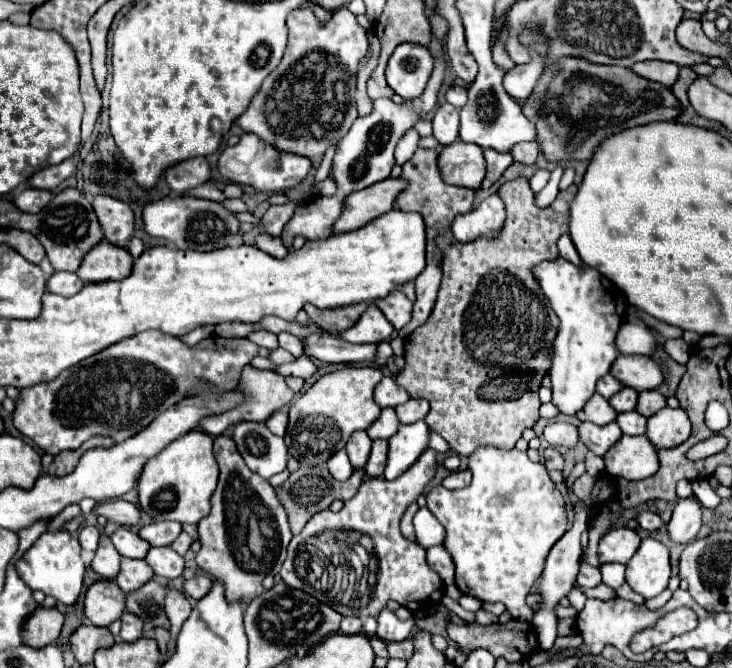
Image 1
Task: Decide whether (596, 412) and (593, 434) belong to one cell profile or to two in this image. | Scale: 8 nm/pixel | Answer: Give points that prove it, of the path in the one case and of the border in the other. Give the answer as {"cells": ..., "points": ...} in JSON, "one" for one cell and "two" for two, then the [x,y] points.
{"cells":"two","points":[[582,422],[592,422],[596,425],[607,425],[608,423],[615,422]]}

